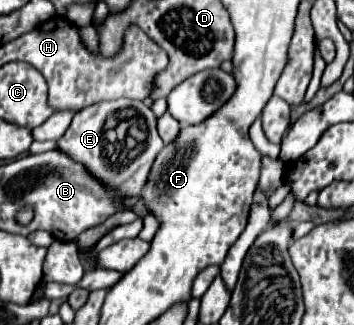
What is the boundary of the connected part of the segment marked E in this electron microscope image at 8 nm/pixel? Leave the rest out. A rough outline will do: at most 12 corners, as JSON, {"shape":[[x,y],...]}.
{"shape":[[143,101],[77,113],[57,147],[117,195],[141,193],[163,141]]}

